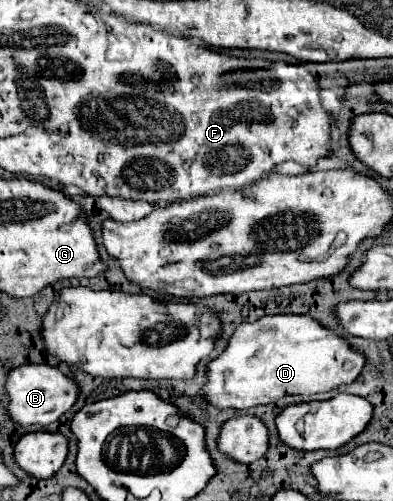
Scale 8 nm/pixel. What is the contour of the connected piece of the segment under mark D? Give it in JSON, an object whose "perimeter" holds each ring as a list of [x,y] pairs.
{"perimeter":[[[276,314],[276,316],[262,316],[256,322],[242,322],[234,334],[228,338],[228,346],[224,352],[210,360],[208,370],[206,370],[206,384],[200,388],[198,396],[202,396],[210,406],[218,406],[222,410],[232,408],[232,410],[248,410],[258,404],[270,404],[276,402],[278,398],[286,394],[318,394],[318,392],[328,392],[340,384],[350,384],[356,380],[364,366],[364,356],[348,346],[348,342],[326,328],[322,328],[316,320],[310,316],[286,316],[286,314]]]}

